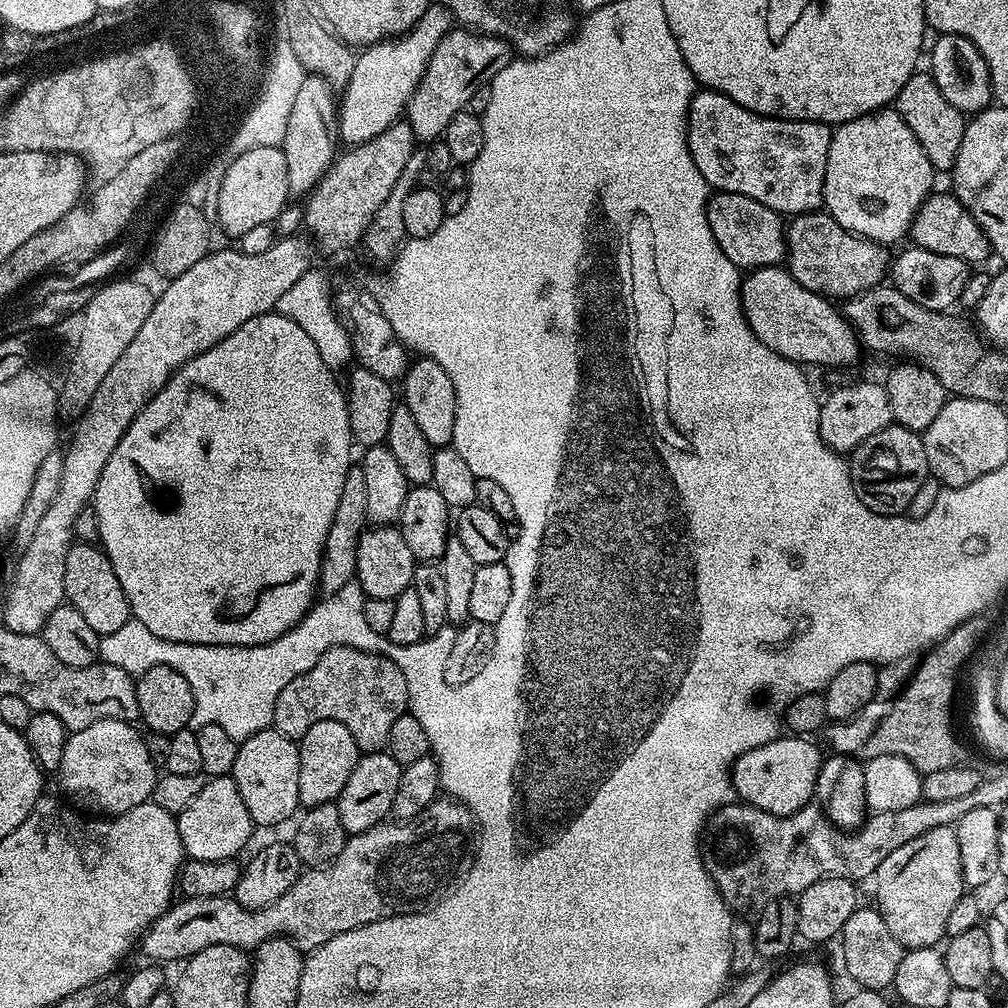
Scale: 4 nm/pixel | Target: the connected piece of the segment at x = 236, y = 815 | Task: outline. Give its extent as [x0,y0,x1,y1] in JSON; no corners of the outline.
[176,775,254,862]

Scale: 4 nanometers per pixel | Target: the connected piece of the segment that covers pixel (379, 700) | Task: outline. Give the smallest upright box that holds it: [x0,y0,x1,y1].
[272,646,407,754]

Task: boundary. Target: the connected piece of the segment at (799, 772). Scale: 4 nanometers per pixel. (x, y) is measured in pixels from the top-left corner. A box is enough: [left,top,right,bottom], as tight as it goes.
[732,734,822,816]

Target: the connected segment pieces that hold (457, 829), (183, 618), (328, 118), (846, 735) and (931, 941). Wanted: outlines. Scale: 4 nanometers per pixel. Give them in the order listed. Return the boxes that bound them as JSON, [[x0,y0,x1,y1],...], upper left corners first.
[[138,798,473,962],[94,310,354,646],[283,80,338,197],[827,615,988,774],[874,827,966,950]]

